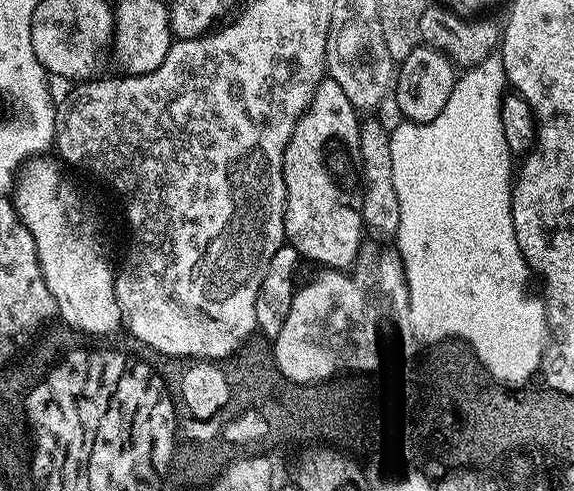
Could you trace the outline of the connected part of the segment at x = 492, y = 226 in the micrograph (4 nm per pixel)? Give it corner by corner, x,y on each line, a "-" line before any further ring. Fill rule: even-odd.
499,55
488,57
482,63
465,68
457,76
454,91
450,91
450,99
446,99
446,107
438,111
430,123
414,123
401,120
400,126
389,132
390,160
394,167
394,191
398,191
398,207
402,207
402,219
394,241
398,243
400,262
404,264
404,274
408,279
408,294
410,295
410,311
412,321
416,324
416,332
421,338
429,337
432,341
443,343
448,338
458,340
470,339
482,347
484,357
495,366
495,371
513,378
514,383
523,385
531,382
541,372
540,364
546,361
546,345
550,343
551,325
548,323
548,310
545,300
536,297
530,291
530,275
532,269
524,252
518,247
518,239
514,231
512,218
512,186
514,184
514,155
506,147
506,131
502,131
502,99
508,85
508,76

